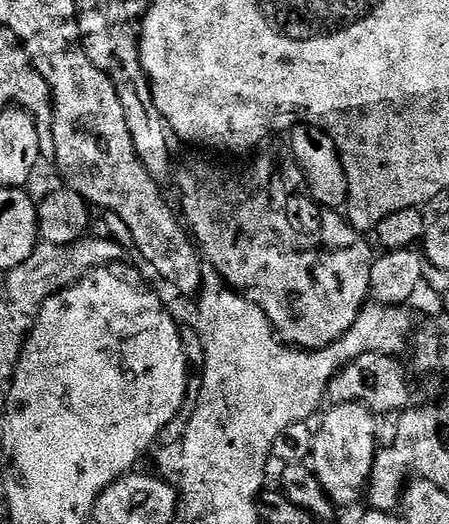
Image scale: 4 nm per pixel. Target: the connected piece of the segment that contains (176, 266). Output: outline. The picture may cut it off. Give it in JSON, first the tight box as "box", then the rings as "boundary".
{"box":[39,45,203,295],"boundary":[[[79,45],[73,48],[68,58],[60,58],[60,62],[48,62],[48,58],[44,58],[39,69],[52,90],[53,132],[57,148],[54,166],[60,169],[61,176],[65,178],[63,181],[81,193],[85,201],[93,207],[105,206],[106,209],[113,210],[132,229],[132,238],[136,241],[137,248],[144,253],[145,260],[166,281],[173,282],[184,294],[199,295],[203,280],[201,251],[182,225],[177,211],[175,214],[168,207],[168,202],[160,191],[163,190],[161,183],[152,178],[144,167],[134,146],[130,128],[126,126],[126,112],[122,108],[122,100],[118,100],[116,85],[97,63],[88,59],[87,49]]]}

